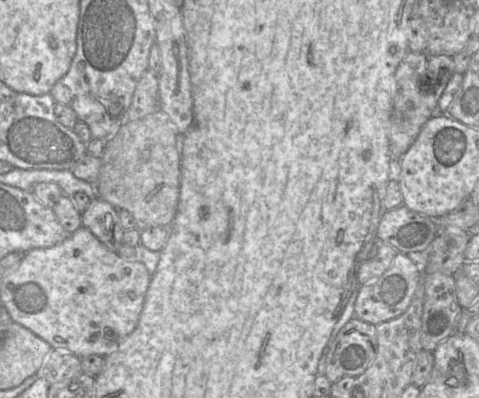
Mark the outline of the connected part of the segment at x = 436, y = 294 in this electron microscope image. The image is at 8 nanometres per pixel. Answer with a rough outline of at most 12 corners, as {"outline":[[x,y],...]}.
{"outline":[[423,273],[421,345],[433,352],[463,308],[456,279]]}

